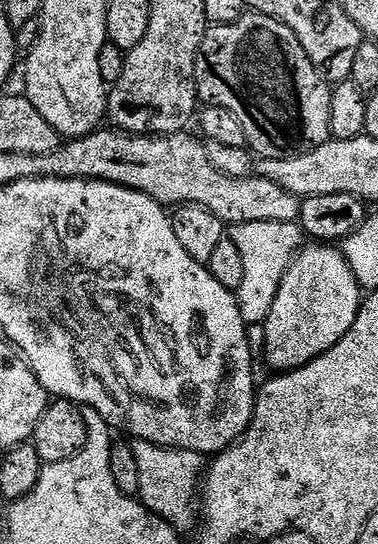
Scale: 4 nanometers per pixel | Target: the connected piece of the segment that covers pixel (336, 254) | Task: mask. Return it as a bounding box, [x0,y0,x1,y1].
[262,246,361,374]

